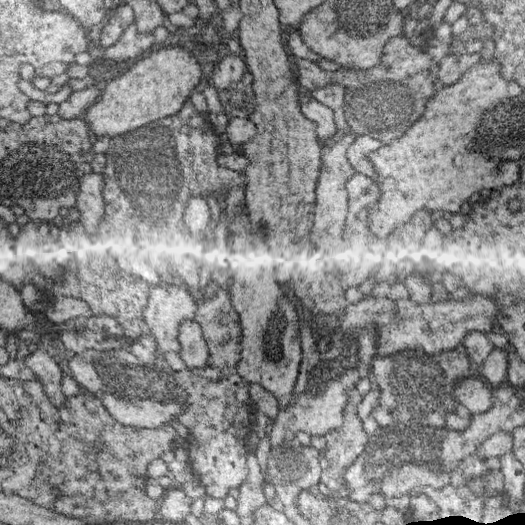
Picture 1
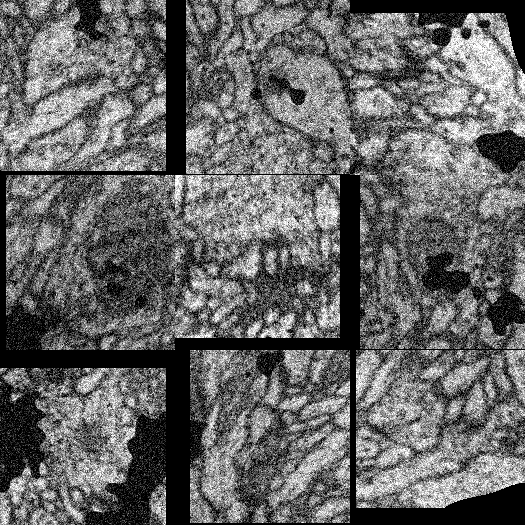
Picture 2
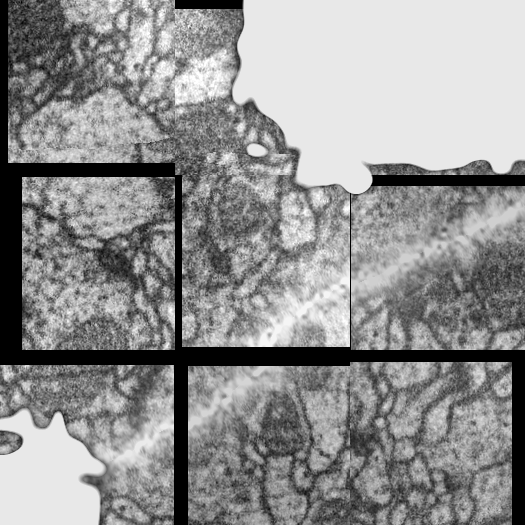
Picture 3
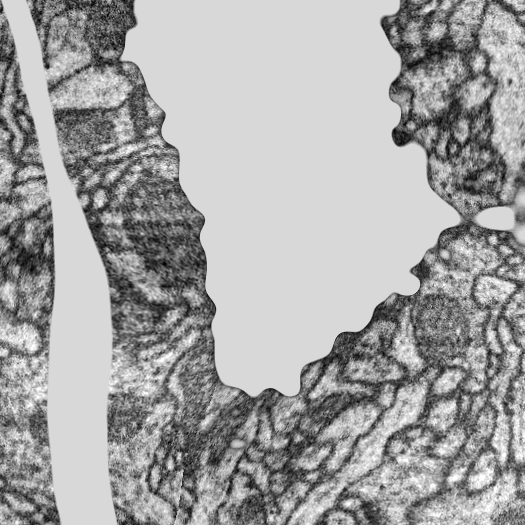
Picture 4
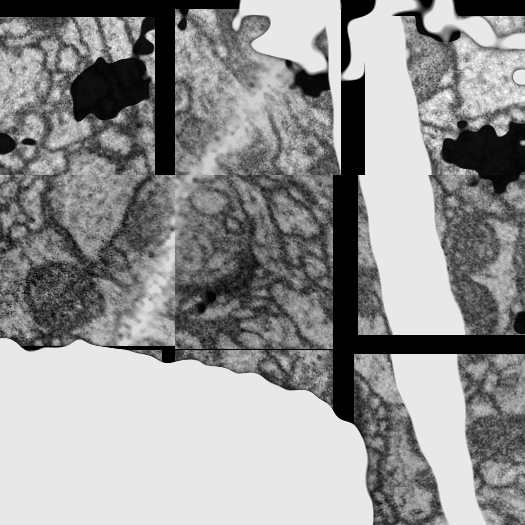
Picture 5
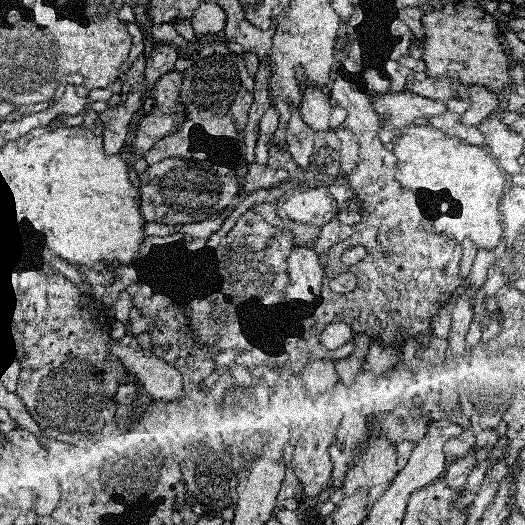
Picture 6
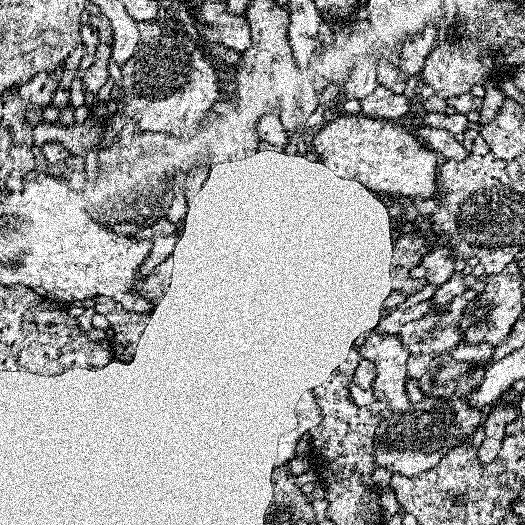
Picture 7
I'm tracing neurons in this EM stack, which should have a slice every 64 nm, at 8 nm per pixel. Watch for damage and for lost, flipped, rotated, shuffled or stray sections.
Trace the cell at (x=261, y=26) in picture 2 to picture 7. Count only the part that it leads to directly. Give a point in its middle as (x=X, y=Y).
(x=361, y=82)

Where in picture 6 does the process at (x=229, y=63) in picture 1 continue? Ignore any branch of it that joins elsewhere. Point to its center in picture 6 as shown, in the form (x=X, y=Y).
(x=314, y=109)

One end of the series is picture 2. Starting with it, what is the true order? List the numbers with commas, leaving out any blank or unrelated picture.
2, 4, 6, 3, 5, 7, 1

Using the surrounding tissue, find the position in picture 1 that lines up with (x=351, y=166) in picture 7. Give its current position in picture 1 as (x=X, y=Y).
(x=156, y=104)

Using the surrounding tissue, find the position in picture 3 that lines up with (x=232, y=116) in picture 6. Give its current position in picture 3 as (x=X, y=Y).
(x=230, y=59)

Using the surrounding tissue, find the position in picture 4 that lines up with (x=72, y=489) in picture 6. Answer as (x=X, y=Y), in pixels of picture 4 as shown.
(x=1, y=444)

